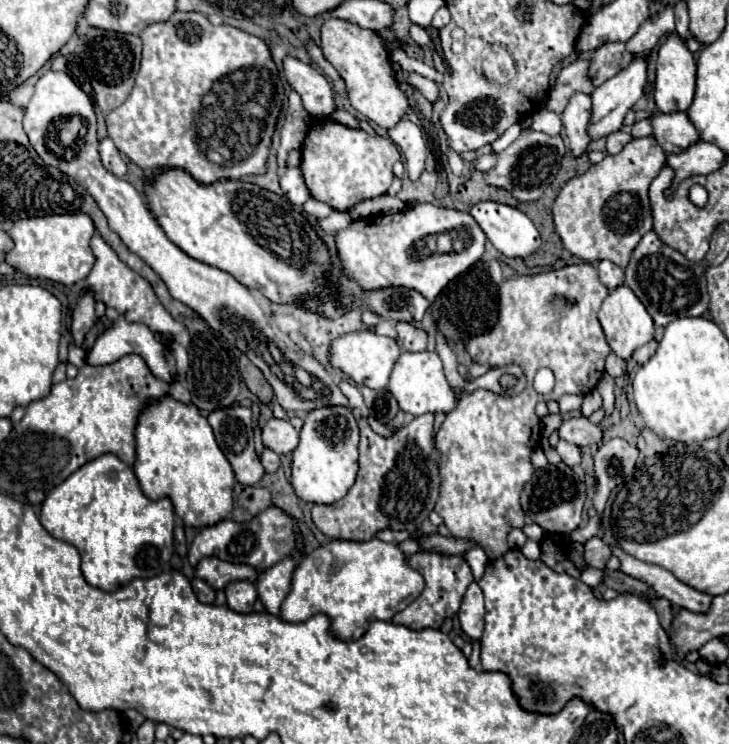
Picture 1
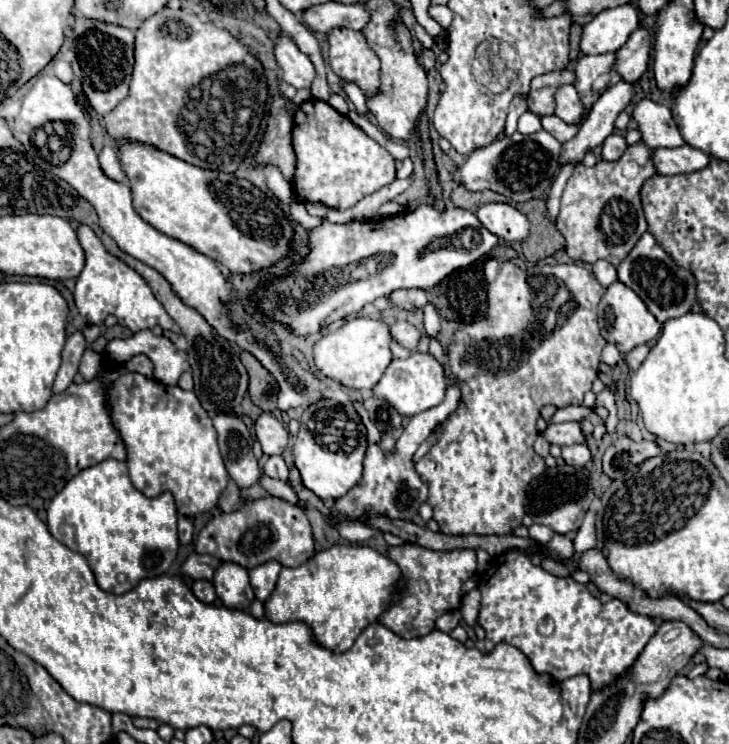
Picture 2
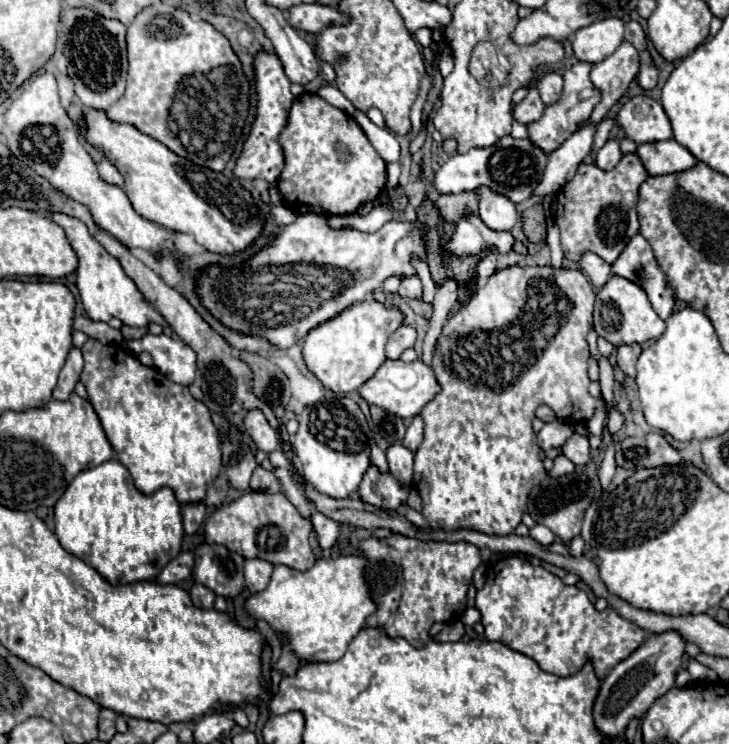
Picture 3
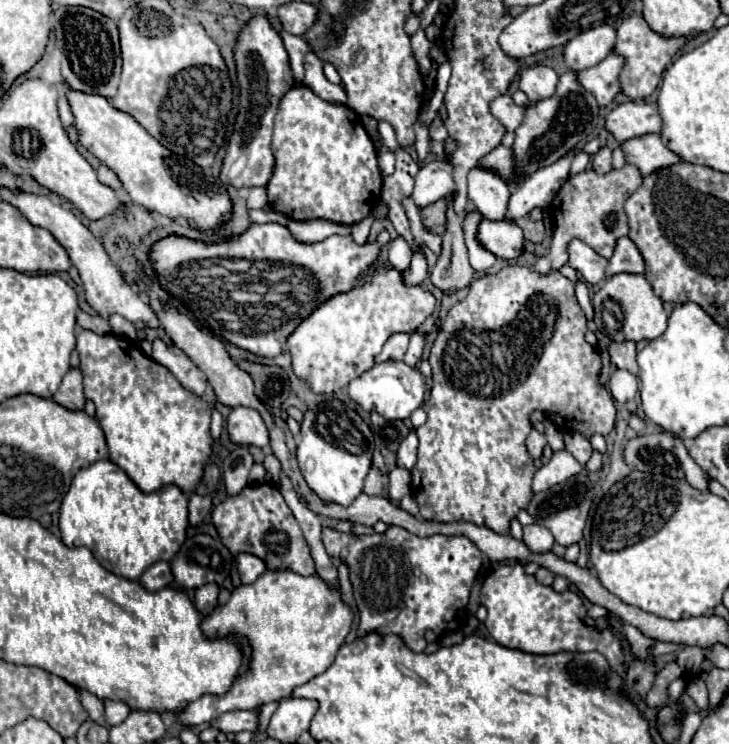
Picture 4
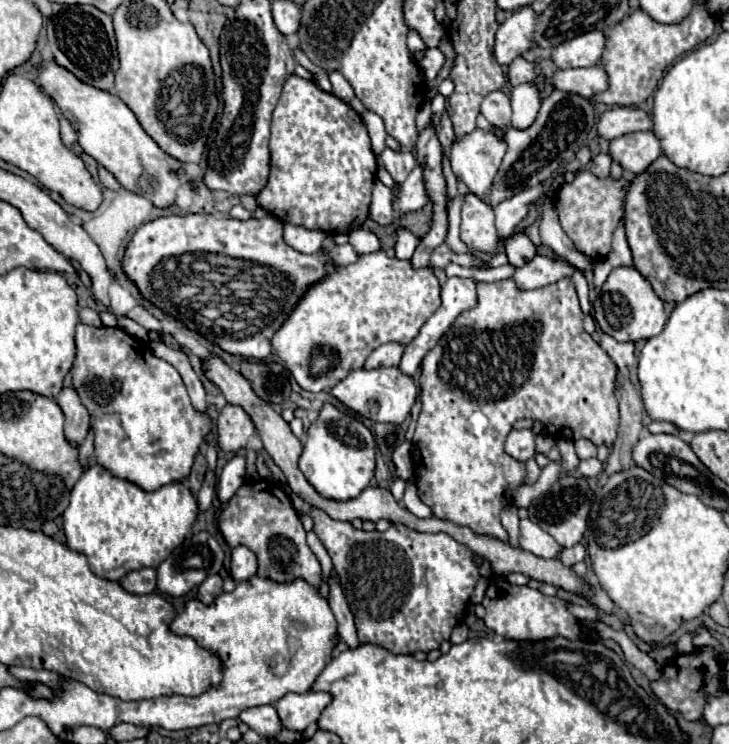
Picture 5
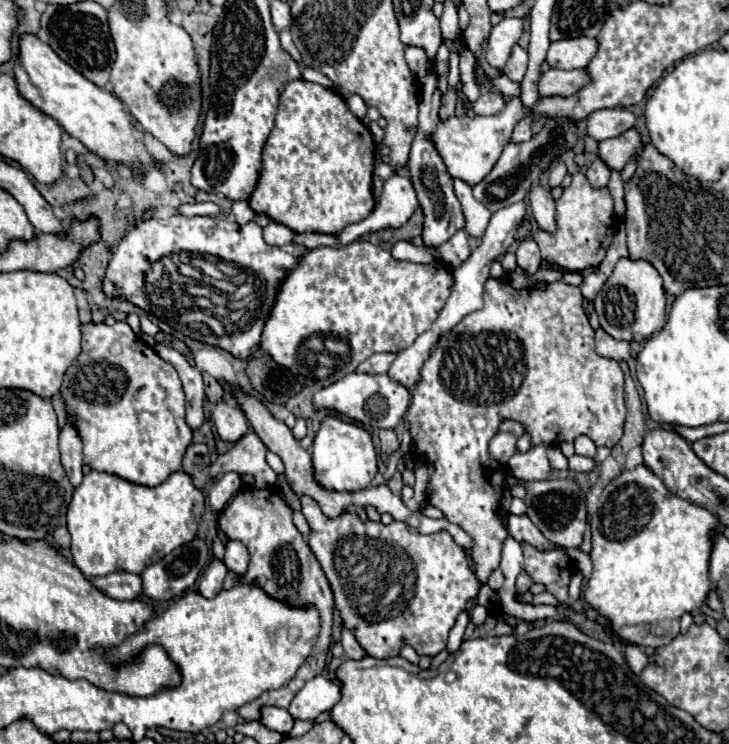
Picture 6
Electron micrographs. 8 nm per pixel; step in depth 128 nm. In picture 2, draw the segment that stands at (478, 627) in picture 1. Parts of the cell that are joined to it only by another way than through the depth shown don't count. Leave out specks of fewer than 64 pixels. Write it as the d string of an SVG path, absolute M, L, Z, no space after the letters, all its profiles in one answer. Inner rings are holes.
M474 588L472 592L468 592L462 600L462 606L460 606L460 614L464 618L466 624L474 626L476 624L476 618L478 618L478 610L480 610L481 592L478 588Z

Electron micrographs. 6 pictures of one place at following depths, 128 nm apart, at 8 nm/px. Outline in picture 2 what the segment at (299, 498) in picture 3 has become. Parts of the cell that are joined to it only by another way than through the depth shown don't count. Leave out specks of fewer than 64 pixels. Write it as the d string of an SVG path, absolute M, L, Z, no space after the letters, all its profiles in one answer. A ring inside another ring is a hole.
M270 456L270 460L264 466L264 474L268 474L270 478L278 478L282 482L288 482L288 466L282 460L282 456Z

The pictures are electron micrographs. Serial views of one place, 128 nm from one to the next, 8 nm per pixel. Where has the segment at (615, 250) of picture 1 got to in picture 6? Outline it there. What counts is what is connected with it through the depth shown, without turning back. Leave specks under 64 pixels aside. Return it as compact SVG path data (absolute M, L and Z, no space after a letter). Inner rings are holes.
M582 172L572 176L572 184L562 192L562 198L556 202L556 232L544 232L536 230L532 236L534 242L542 250L542 258L552 268L540 268L536 274L510 274L508 282L514 288L526 288L530 282L556 282L562 278L562 272L582 272L586 268L596 268L600 260L604 260L606 250L614 238L616 232L616 216L614 216L614 202L608 192L608 188L592 188Z

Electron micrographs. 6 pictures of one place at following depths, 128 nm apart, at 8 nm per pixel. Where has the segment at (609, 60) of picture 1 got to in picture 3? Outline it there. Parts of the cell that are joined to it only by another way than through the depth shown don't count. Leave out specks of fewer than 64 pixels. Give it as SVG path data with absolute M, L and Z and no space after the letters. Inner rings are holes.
M578 62L578 64L574 64L570 70L566 70L562 74L564 92L562 92L560 100L556 104L546 106L540 120L528 124L528 140L532 140L532 144L536 144L538 148L542 148L544 152L550 154L556 148L560 148L560 144L564 140L568 140L568 136L572 136L584 122L590 120L590 114L592 114L594 106L600 102L600 92L594 88L594 84L588 78L590 70L592 70L592 64Z

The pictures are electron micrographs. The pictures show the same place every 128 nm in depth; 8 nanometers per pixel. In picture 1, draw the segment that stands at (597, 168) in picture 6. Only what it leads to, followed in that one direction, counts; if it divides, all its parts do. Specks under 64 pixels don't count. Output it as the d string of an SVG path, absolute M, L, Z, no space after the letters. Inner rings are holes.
M618 130L606 138L606 154L618 154L632 140L632 136L624 130Z

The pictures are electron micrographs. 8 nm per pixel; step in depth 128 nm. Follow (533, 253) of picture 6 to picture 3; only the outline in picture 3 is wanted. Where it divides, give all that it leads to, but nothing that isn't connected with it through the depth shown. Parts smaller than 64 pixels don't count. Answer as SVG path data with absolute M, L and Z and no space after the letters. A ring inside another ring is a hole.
M468 214L458 222L456 234L446 242L442 252L444 252L444 256L448 256L448 254L478 256L480 252L486 252L486 250L494 250L498 254L508 254L508 252L512 252L512 246L514 246L512 232L492 230L478 216Z

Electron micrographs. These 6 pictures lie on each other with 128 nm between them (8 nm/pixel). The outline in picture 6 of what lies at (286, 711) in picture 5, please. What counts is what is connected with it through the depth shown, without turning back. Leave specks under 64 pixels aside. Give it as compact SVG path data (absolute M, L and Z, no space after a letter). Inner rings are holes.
M314 676L294 696L288 710L296 720L314 720L318 714L332 710L340 696L340 686L336 686L332 680L324 676Z

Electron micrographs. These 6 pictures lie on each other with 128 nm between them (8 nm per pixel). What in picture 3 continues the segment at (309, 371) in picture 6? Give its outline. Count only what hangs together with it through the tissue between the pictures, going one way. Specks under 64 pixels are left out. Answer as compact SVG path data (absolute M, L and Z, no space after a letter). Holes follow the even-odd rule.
M364 300L360 304L352 304L352 308L346 308L344 312L340 312L340 316L326 320L324 324L320 324L320 328L312 328L312 332L308 332L308 336L304 336L304 340L302 340L304 362L306 362L308 370L324 384L324 388L330 388L332 392L344 392L344 394L358 390L384 364L386 340L394 330L398 330L402 326L402 322L404 322L404 314L396 306L384 306L378 300Z

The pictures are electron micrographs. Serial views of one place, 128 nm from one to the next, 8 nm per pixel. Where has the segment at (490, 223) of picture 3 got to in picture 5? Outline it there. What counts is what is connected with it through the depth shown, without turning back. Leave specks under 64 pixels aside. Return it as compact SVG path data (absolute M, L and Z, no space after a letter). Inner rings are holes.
M490 126L488 130L474 128L470 134L464 134L462 138L456 138L452 142L450 164L452 164L454 174L468 186L468 190L472 194L480 196L484 202L488 202L488 192L492 186L492 180L498 172L498 166L500 166L504 152L506 152L506 142L504 142L502 134L504 134L504 130L500 130L496 126Z

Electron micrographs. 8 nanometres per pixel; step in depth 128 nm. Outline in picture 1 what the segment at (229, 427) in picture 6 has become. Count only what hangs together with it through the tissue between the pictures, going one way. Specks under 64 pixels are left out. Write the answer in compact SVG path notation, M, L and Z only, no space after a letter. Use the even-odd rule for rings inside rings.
M270 418L262 428L264 448L272 448L276 454L288 454L298 446L298 432L288 420Z

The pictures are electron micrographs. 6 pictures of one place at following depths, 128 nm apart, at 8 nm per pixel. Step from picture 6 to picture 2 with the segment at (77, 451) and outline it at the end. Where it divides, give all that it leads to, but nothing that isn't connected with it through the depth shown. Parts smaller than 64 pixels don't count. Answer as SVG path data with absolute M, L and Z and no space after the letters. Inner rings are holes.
M76 332L66 340L66 346L62 350L62 366L60 366L56 382L54 382L54 394L64 392L72 384L72 380L78 372L78 364L84 354L84 348L86 348L86 340L84 340L82 332Z

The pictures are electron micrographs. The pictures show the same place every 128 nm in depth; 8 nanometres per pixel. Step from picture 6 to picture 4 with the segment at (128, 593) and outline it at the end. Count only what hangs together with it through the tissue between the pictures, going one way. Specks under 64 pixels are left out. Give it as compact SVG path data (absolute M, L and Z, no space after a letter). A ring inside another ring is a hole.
M156 562L156 564L152 564L152 568L148 568L148 570L138 578L138 582L140 582L144 588L148 588L150 592L170 586L170 584L172 584L170 564L168 564L168 562Z

